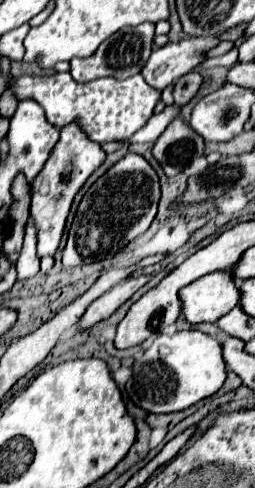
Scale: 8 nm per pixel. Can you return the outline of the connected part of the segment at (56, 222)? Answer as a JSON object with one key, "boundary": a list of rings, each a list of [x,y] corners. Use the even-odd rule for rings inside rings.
{"boundary":[[[72,121],[64,127],[60,127],[60,139],[56,147],[52,149],[48,161],[44,163],[44,169],[34,177],[30,185],[30,195],[32,195],[32,205],[30,205],[30,217],[36,227],[36,237],[38,237],[38,257],[54,257],[54,253],[60,247],[66,219],[72,207],[72,201],[76,193],[82,189],[86,179],[106,161],[106,153],[100,143],[92,141],[84,129],[80,129],[78,121]]]}

